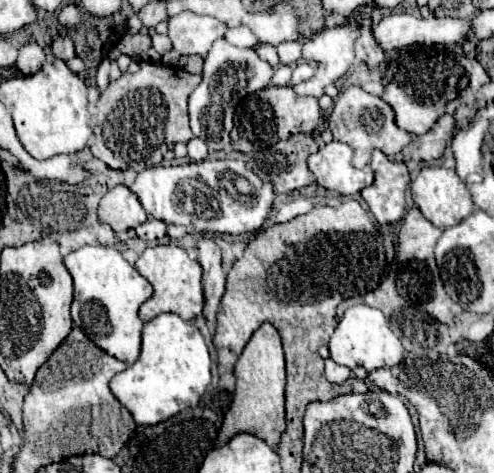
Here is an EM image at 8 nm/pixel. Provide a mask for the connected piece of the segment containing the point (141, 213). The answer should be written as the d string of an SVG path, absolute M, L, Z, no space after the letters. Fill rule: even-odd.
M119 184L103 196L99 204L99 220L109 224L115 232L125 232L143 224L147 214L137 196L125 184Z

